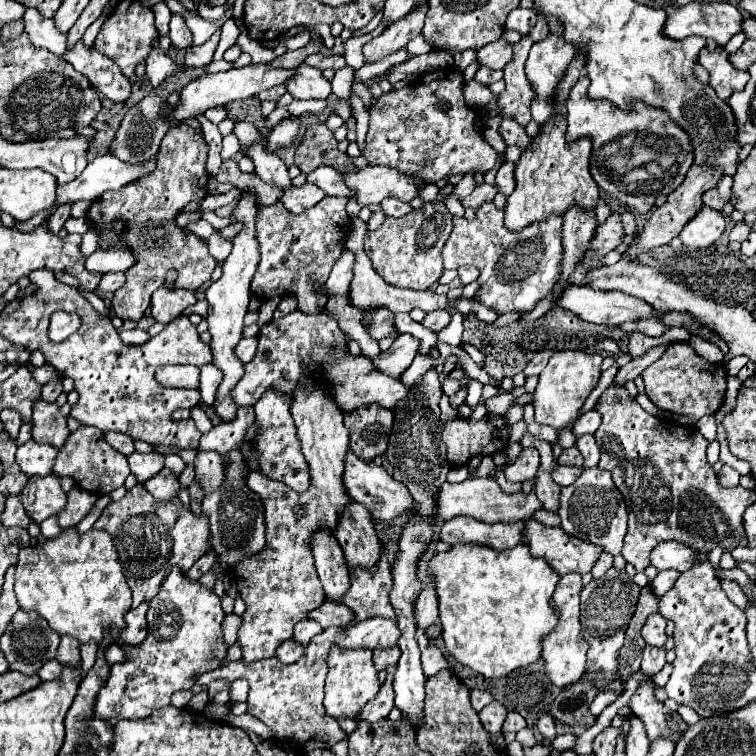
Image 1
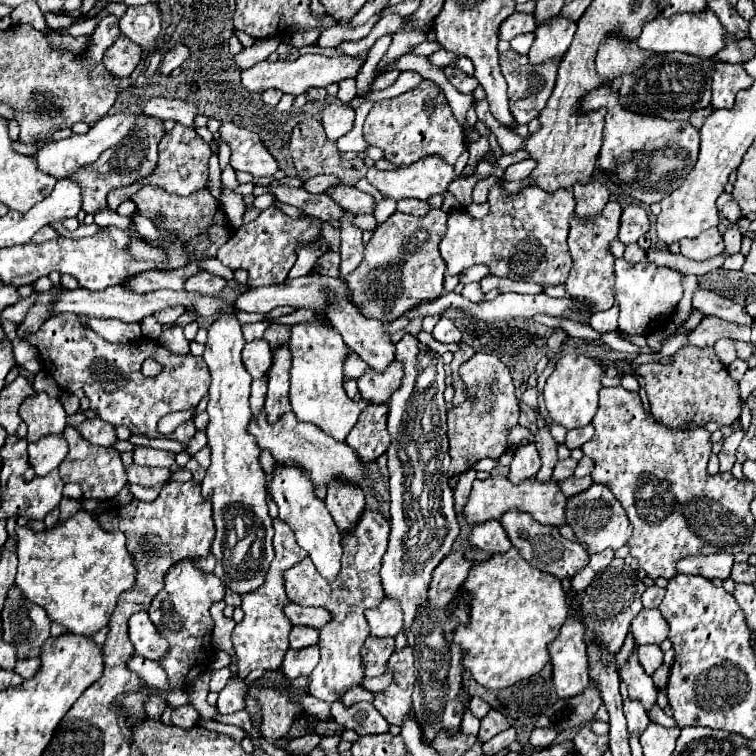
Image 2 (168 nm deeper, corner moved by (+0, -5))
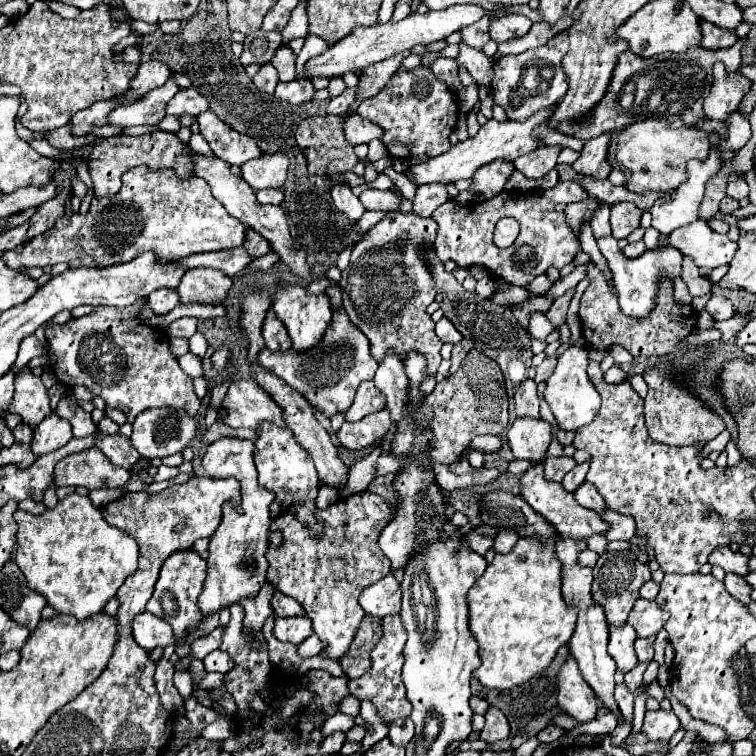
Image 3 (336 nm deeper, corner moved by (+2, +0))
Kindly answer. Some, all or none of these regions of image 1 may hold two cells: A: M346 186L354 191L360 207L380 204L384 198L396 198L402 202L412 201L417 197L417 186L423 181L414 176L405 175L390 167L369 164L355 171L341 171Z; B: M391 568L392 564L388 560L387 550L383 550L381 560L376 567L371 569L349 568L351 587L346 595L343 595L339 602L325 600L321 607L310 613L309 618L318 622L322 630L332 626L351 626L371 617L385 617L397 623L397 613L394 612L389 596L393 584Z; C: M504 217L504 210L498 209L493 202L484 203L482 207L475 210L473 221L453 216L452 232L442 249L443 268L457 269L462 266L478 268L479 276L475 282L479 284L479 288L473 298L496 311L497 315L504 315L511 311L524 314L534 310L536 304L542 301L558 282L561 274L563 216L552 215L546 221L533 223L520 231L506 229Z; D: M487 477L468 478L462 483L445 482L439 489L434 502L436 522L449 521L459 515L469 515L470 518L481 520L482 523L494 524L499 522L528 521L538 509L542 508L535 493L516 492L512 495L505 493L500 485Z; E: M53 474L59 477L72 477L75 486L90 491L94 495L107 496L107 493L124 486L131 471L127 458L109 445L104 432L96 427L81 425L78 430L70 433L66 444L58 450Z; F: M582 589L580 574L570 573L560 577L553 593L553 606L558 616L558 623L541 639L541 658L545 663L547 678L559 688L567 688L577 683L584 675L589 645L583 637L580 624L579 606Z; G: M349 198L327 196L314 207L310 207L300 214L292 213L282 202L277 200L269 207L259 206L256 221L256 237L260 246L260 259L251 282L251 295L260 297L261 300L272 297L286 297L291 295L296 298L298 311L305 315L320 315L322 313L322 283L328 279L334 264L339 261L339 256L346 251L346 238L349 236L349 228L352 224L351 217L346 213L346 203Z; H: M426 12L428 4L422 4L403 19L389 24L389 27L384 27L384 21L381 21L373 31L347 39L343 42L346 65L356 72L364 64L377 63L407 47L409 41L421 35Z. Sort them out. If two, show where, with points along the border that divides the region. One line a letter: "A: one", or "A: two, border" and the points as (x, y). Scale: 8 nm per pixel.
A: one
B: two, border (339, 602), (345, 604), (353, 612), (355, 615), (353, 623)
C: one
D: one
E: one
F: one
G: one
H: two, border (385, 28), (362, 47), (363, 61), (365, 63)

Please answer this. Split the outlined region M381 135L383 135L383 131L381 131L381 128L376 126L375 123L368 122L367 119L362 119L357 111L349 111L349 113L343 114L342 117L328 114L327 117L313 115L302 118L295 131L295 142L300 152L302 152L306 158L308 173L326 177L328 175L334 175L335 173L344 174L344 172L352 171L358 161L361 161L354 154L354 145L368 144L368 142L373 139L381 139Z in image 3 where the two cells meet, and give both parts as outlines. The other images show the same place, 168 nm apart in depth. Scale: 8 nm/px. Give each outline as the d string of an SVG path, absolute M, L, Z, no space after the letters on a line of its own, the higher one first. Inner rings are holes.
M349 111L341 118L341 128L344 130L345 139L352 146L368 144L373 139L381 139L383 131L375 123L362 119L357 111Z
M328 114L327 117L313 115L300 120L295 131L295 142L306 158L308 173L325 177L335 173L344 174L352 171L358 161L361 161L354 154L354 146L345 139L341 118L341 116Z

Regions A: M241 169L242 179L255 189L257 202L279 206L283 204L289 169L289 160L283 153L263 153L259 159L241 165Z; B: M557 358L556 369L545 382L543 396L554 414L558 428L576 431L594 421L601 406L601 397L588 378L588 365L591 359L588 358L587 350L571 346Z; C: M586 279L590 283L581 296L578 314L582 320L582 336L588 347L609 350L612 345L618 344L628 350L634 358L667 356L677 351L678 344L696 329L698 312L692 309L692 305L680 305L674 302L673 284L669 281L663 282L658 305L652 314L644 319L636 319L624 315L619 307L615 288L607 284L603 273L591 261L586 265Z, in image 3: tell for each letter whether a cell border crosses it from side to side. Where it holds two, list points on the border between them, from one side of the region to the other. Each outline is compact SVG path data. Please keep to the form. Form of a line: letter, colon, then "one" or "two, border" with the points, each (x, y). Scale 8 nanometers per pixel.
A: two, border (283, 189), (267, 187), (260, 188), (255, 192)
B: one
C: one

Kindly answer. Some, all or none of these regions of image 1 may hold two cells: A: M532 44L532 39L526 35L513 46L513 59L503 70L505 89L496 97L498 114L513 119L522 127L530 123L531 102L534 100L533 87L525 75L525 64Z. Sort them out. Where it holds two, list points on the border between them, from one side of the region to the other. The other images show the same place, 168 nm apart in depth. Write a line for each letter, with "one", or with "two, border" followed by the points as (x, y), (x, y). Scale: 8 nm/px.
A: one

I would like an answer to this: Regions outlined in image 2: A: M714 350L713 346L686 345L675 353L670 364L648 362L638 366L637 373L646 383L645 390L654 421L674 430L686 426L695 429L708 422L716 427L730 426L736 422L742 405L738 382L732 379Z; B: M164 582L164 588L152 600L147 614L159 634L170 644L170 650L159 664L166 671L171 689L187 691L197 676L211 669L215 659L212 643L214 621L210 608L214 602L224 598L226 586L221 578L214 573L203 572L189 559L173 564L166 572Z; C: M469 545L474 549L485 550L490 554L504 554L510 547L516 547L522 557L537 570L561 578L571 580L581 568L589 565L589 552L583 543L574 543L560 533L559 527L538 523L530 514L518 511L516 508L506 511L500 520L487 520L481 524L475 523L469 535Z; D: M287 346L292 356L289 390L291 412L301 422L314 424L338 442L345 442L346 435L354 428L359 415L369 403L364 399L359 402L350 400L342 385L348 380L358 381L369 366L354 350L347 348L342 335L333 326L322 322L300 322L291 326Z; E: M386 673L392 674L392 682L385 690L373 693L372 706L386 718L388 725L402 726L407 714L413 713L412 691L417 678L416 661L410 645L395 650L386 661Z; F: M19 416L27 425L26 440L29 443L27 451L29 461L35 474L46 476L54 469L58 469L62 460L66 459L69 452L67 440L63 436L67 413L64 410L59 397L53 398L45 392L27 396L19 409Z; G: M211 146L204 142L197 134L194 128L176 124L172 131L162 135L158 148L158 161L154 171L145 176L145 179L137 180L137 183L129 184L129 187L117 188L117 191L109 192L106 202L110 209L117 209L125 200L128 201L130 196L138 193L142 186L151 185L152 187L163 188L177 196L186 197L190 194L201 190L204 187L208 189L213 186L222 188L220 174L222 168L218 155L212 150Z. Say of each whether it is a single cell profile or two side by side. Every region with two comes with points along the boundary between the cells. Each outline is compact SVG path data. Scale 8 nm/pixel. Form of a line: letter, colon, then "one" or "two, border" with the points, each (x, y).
A: one
B: one
C: two, border (499, 520), (505, 533), (512, 546)
D: two, border (349, 349), (342, 371), (343, 382)
E: one
F: two, border (62, 433), (44, 435), (36, 441), (29, 443)
G: two, border (212, 152), (207, 160), (208, 177), (206, 186)

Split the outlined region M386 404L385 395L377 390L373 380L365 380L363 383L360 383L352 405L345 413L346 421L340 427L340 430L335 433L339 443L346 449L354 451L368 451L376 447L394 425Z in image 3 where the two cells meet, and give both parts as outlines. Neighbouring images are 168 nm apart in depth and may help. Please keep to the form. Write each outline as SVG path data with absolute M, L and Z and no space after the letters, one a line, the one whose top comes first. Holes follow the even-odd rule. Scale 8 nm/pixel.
M365 380L357 388L352 405L347 409L346 420L356 422L386 408L385 395L377 390L373 380Z
M384 408L383 411L367 415L356 422L346 420L335 434L339 443L346 449L368 451L386 437L393 425L390 411Z

